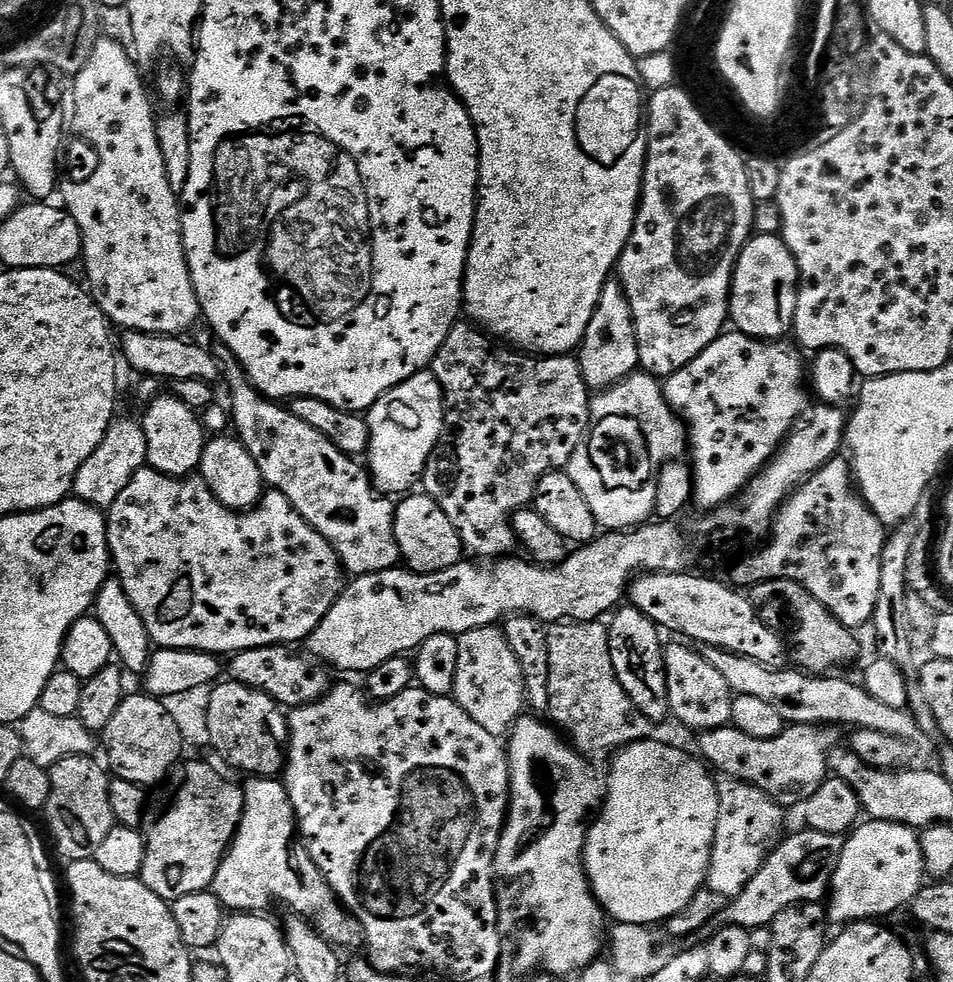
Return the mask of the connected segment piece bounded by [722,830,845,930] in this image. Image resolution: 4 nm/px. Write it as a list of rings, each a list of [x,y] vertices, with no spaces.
[[[803,831],[796,832],[793,836],[785,835],[768,853],[768,859],[764,861],[758,874],[754,874],[754,878],[750,878],[750,882],[742,890],[742,894],[731,897],[725,903],[722,920],[727,927],[749,930],[767,929],[774,922],[774,918],[778,918],[778,914],[782,914],[782,910],[792,908],[796,904],[814,904],[823,901],[829,895],[832,875],[838,866],[838,858],[842,858],[845,837],[843,835],[831,836],[825,832]]]

